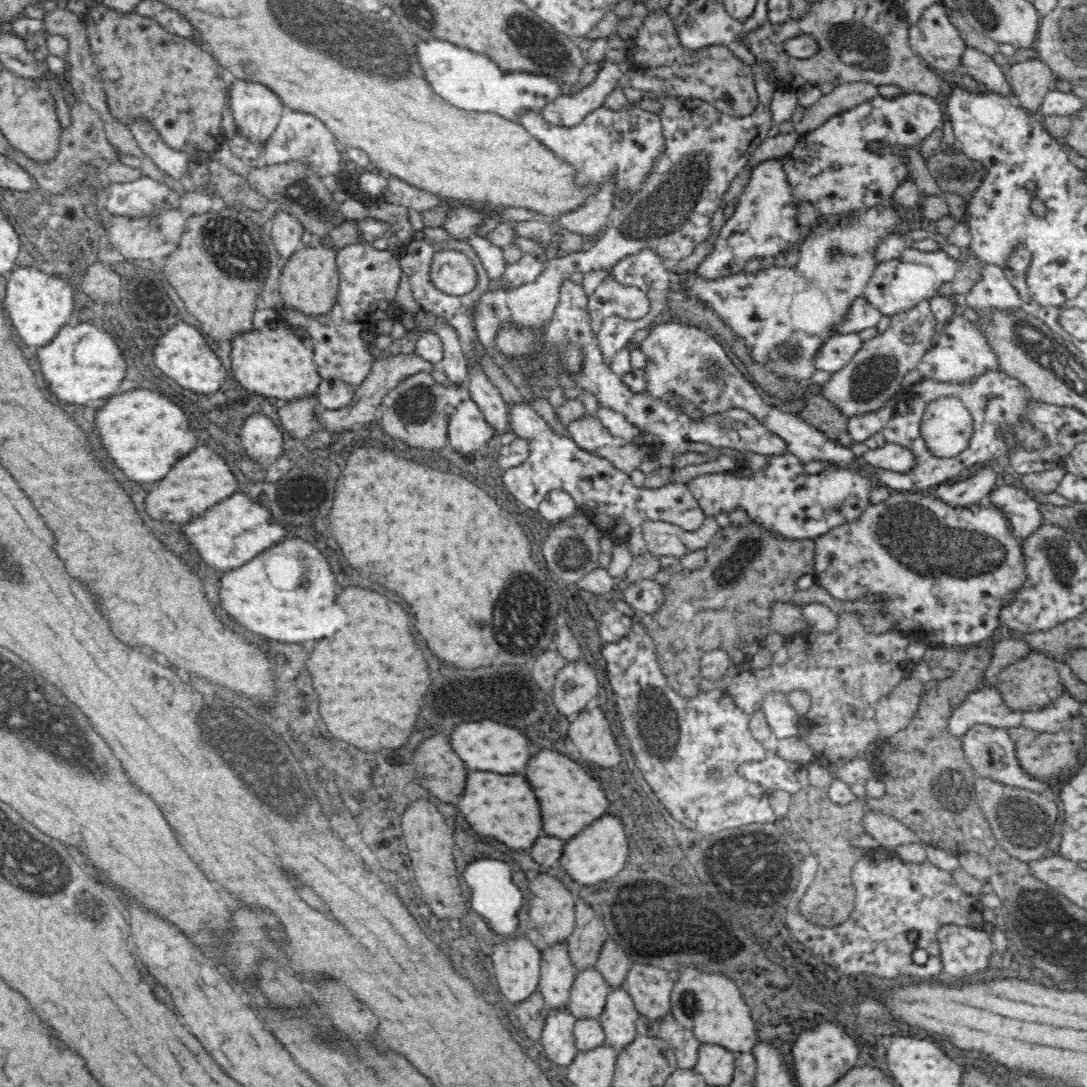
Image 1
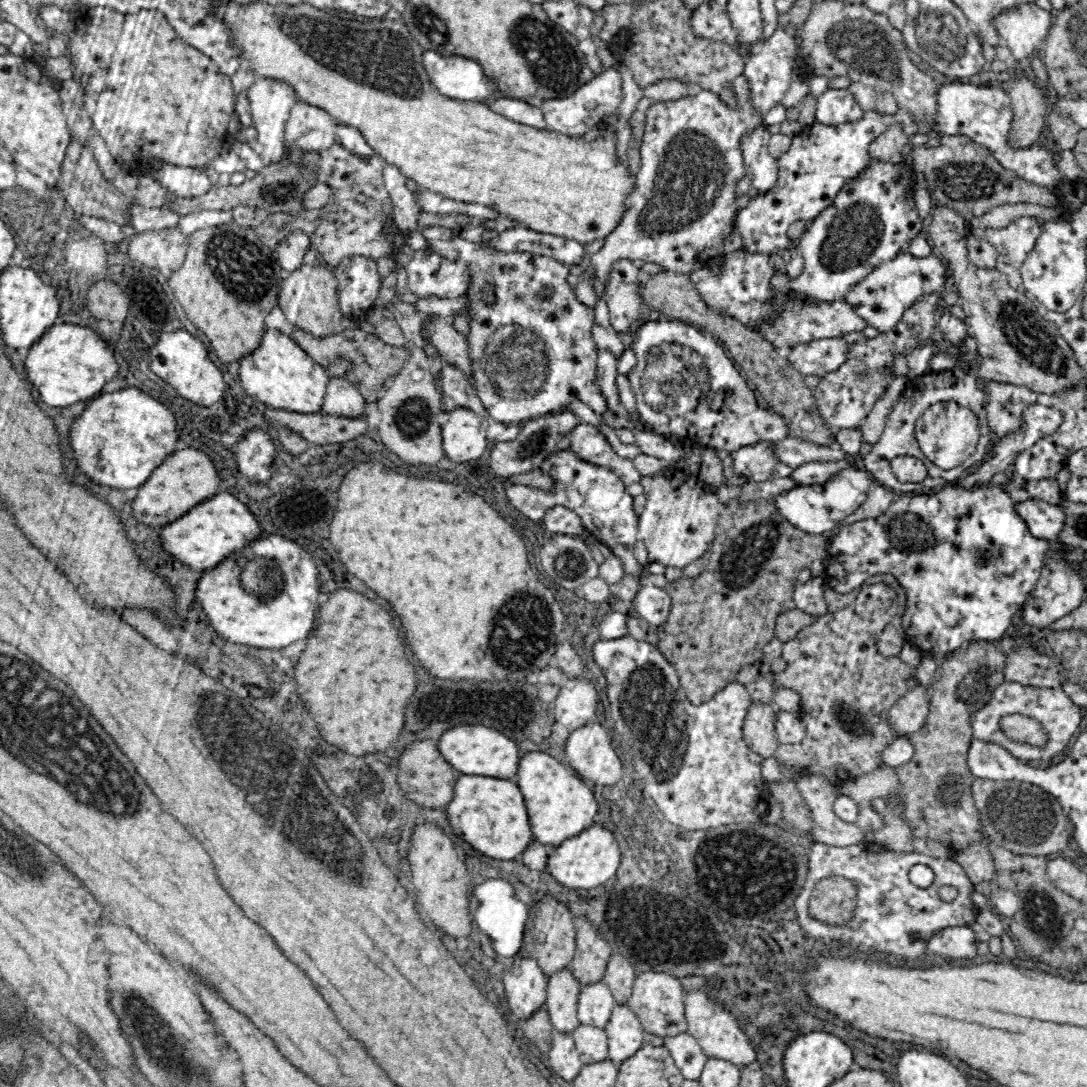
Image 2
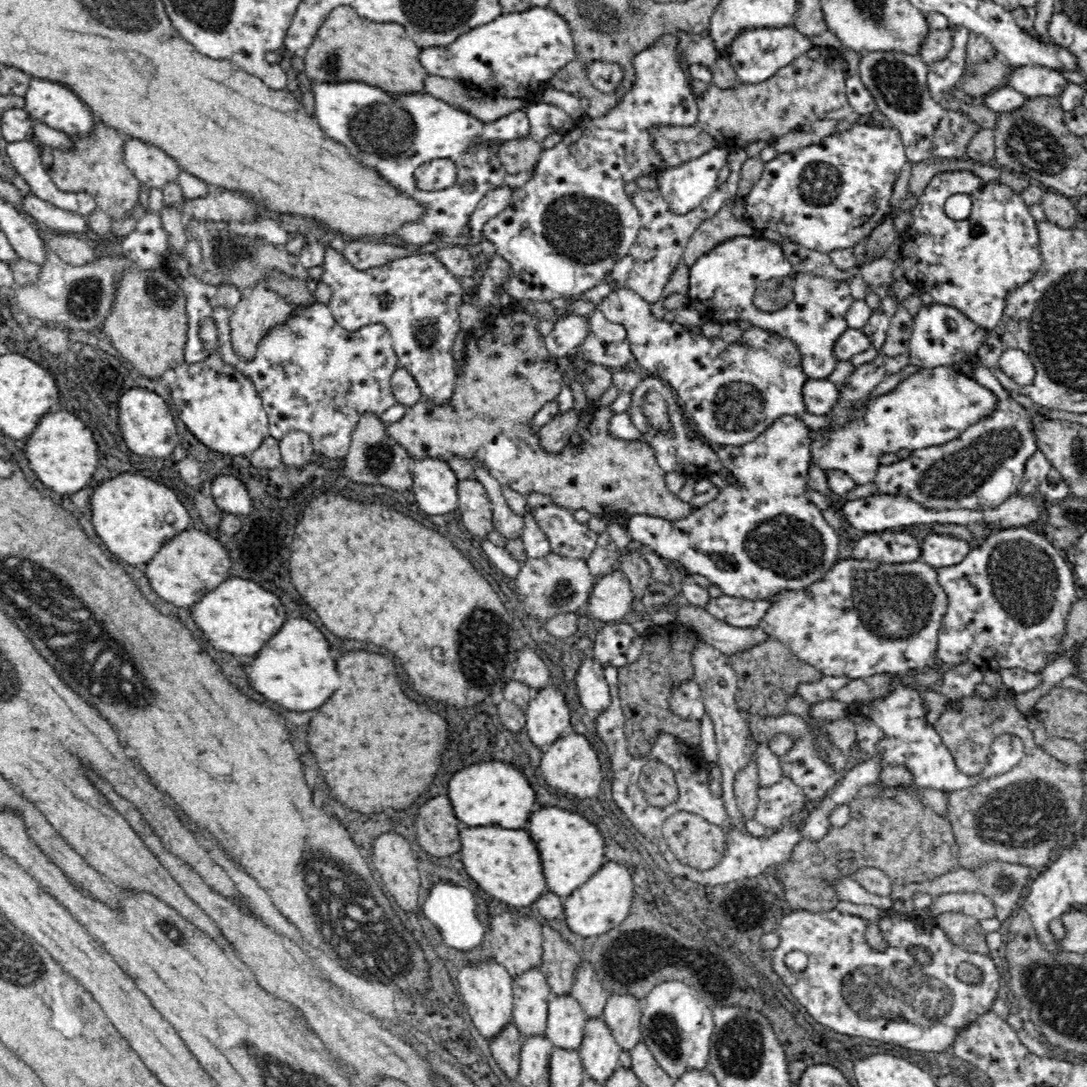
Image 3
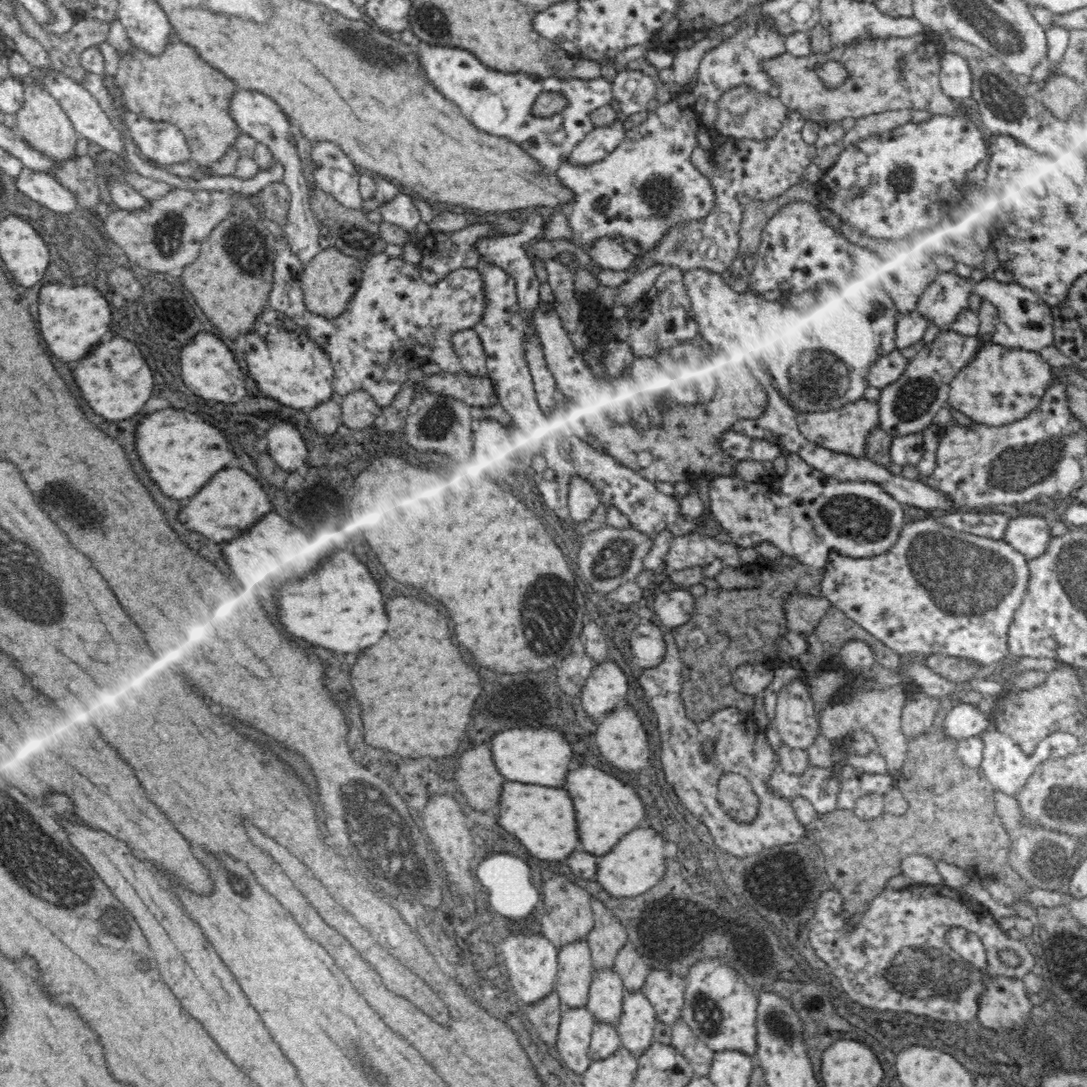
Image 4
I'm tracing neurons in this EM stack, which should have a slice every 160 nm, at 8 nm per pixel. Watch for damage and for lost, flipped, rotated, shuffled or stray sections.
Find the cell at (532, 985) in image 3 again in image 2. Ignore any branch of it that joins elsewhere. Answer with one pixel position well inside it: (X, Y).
(562, 1001)

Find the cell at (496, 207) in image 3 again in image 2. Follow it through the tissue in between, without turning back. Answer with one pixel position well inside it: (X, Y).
(578, 116)

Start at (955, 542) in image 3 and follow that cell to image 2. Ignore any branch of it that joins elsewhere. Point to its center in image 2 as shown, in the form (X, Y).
(1045, 521)

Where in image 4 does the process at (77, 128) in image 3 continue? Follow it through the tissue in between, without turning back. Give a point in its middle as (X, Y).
(148, 27)

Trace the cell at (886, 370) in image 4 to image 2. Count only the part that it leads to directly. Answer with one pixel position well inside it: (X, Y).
(821, 357)

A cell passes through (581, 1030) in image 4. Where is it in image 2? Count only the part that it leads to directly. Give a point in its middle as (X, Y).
(563, 1057)

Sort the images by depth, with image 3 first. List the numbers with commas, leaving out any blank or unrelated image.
3, 4, 1, 2

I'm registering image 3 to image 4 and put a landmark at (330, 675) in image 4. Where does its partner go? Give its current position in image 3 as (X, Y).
(273, 740)

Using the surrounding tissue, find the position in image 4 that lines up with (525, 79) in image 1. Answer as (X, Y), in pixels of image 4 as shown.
(551, 105)

